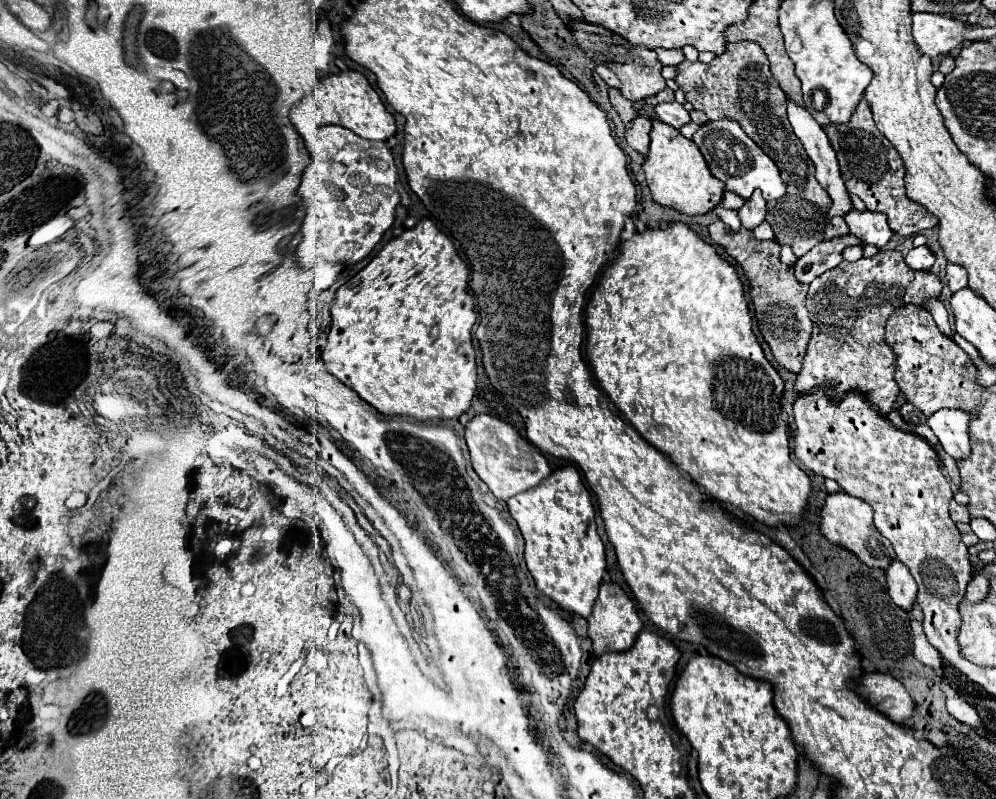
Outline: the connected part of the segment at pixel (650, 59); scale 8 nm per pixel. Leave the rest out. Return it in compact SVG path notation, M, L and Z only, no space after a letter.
M566 20L566 28L568 28L572 40L584 50L584 54L592 62L608 66L618 76L618 80L622 82L620 92L622 92L624 98L636 102L636 100L642 100L646 96L652 96L652 94L660 92L666 86L666 82L664 82L662 74L660 74L662 64L658 62L654 50L648 50L644 46L632 46L626 38L620 38L618 34L612 34L608 28L590 24L586 20L584 22L570 22L570 20Z

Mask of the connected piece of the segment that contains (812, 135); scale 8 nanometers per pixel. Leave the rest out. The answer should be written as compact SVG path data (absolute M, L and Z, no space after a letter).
M788 98L788 120L794 128L794 134L798 136L798 140L802 142L806 154L812 158L812 162L816 164L816 178L818 182L828 190L830 198L832 198L832 206L828 210L828 218L834 218L834 216L844 216L850 208L852 208L852 202L848 198L848 190L844 186L844 180L842 180L842 174L840 174L840 166L836 162L836 152L832 150L830 142L828 142L828 136L824 134L822 126L812 118L812 114L808 114L808 110L800 104L796 104L792 98Z

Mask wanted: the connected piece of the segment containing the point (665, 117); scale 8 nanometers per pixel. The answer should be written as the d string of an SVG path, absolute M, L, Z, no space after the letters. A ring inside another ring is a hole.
M678 102L658 104L658 106L654 106L654 112L656 112L656 118L658 120L662 120L662 122L674 126L674 128L682 128L684 124L690 122L690 114Z

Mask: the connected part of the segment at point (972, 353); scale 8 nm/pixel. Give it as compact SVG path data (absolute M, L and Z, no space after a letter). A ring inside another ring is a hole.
M954 332L954 334L952 334L952 340L954 340L954 342L956 342L956 344L958 344L958 346L960 346L960 348L962 348L970 358L972 358L972 360L978 360L978 356L980 356L980 354L978 354L978 350L976 350L970 342L966 342L958 332Z

